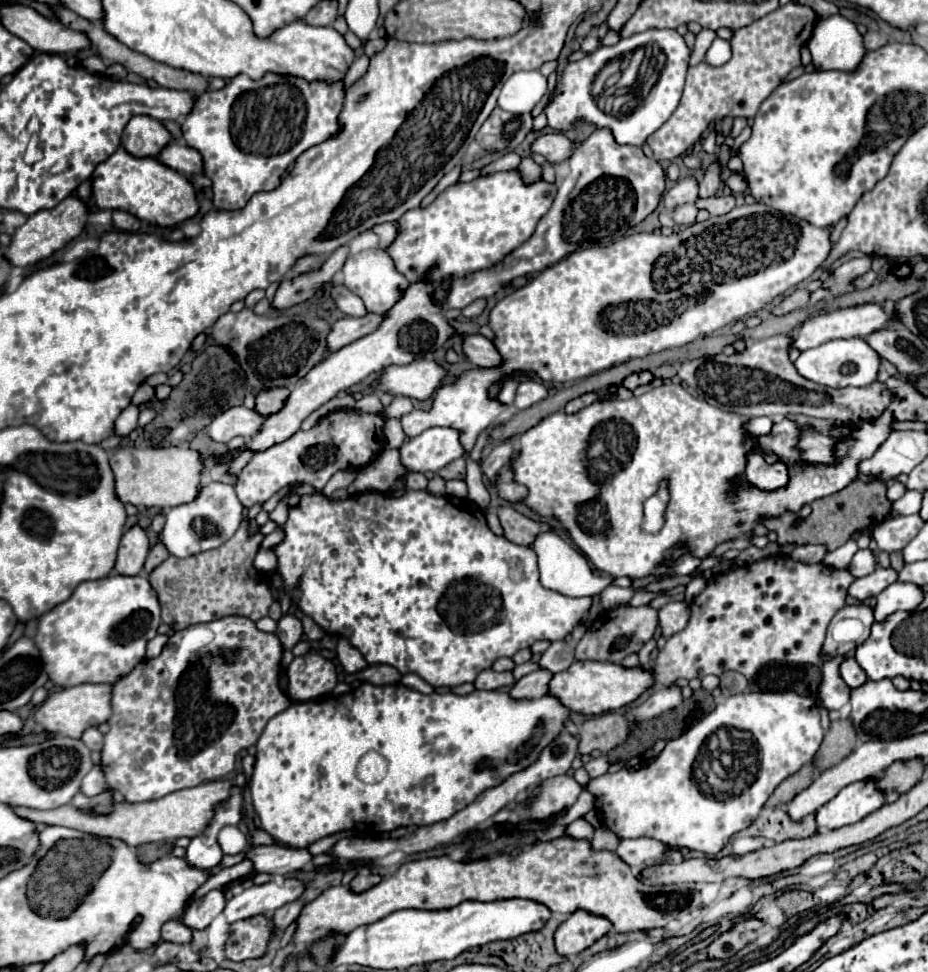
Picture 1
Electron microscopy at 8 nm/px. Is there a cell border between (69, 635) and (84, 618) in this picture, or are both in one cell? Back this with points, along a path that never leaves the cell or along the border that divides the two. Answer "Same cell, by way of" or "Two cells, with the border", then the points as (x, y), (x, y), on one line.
Same cell, by way of (78, 631)

